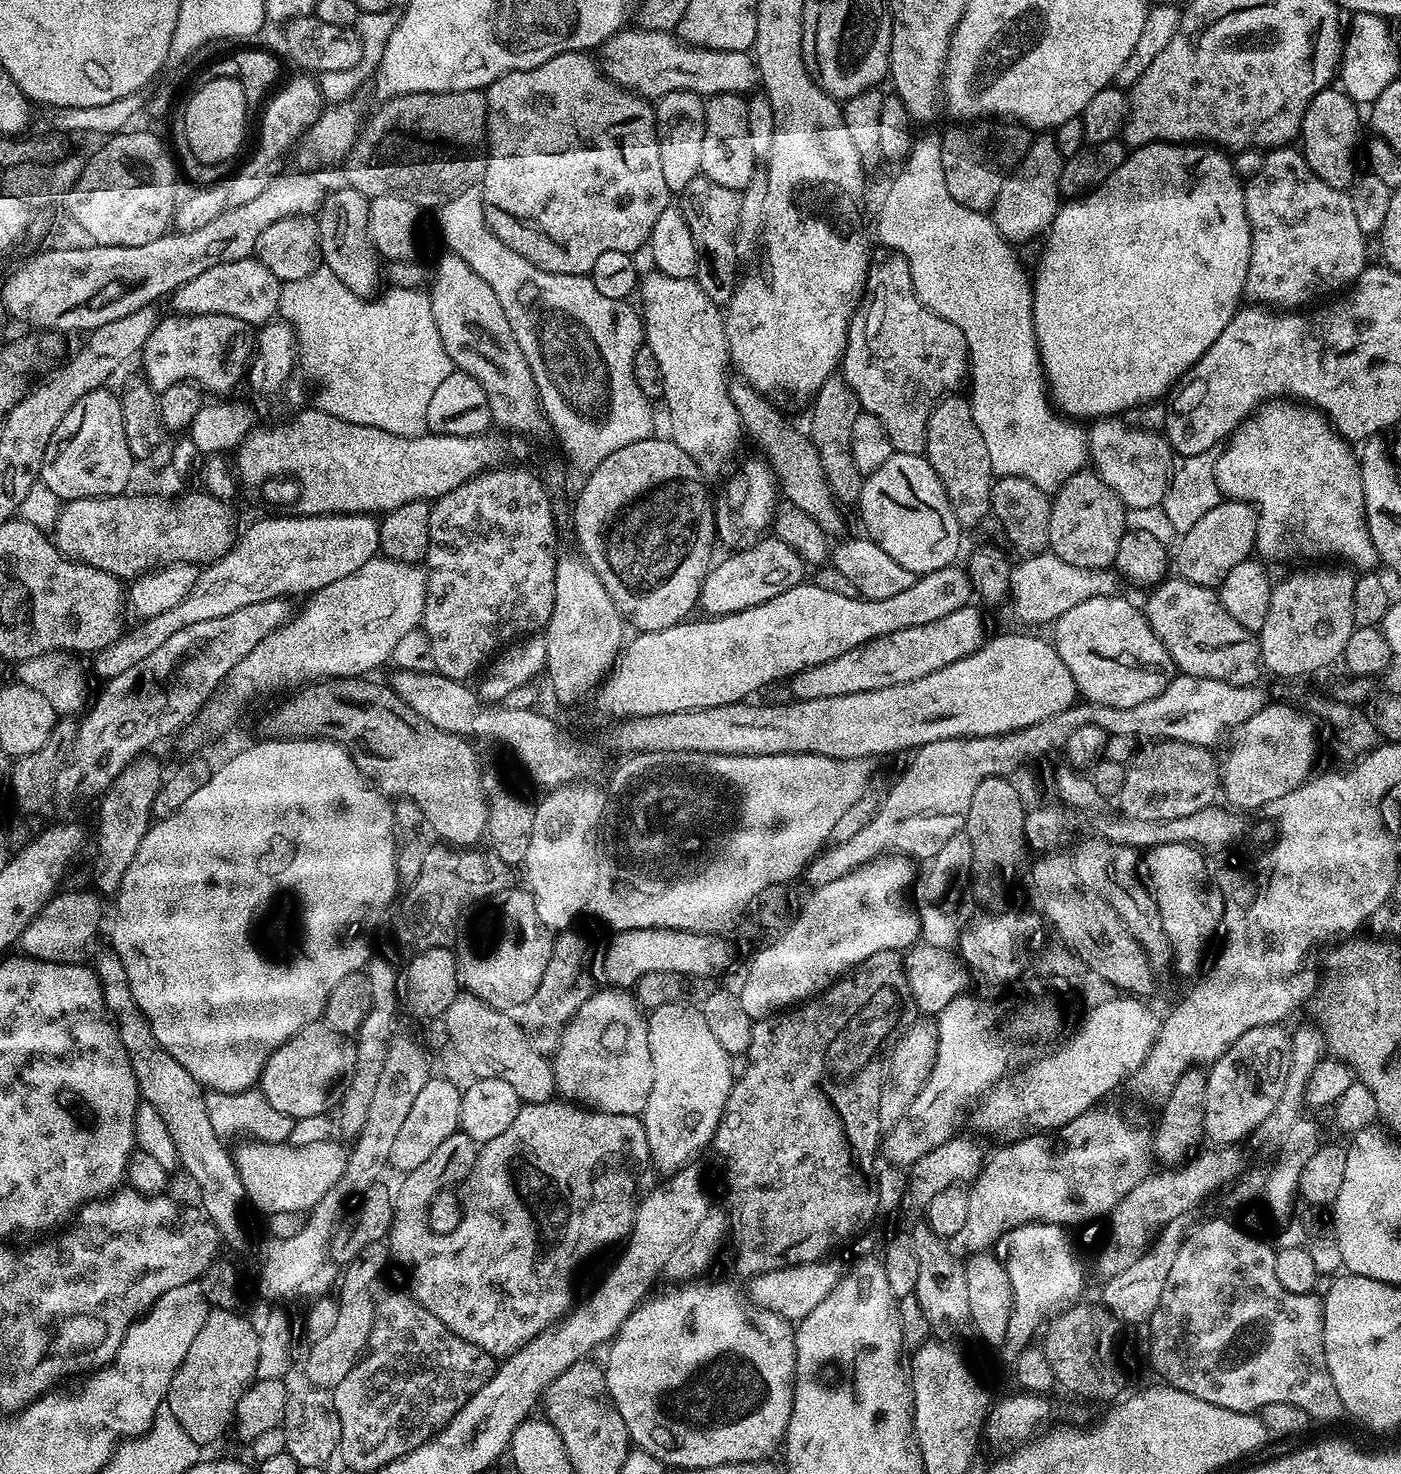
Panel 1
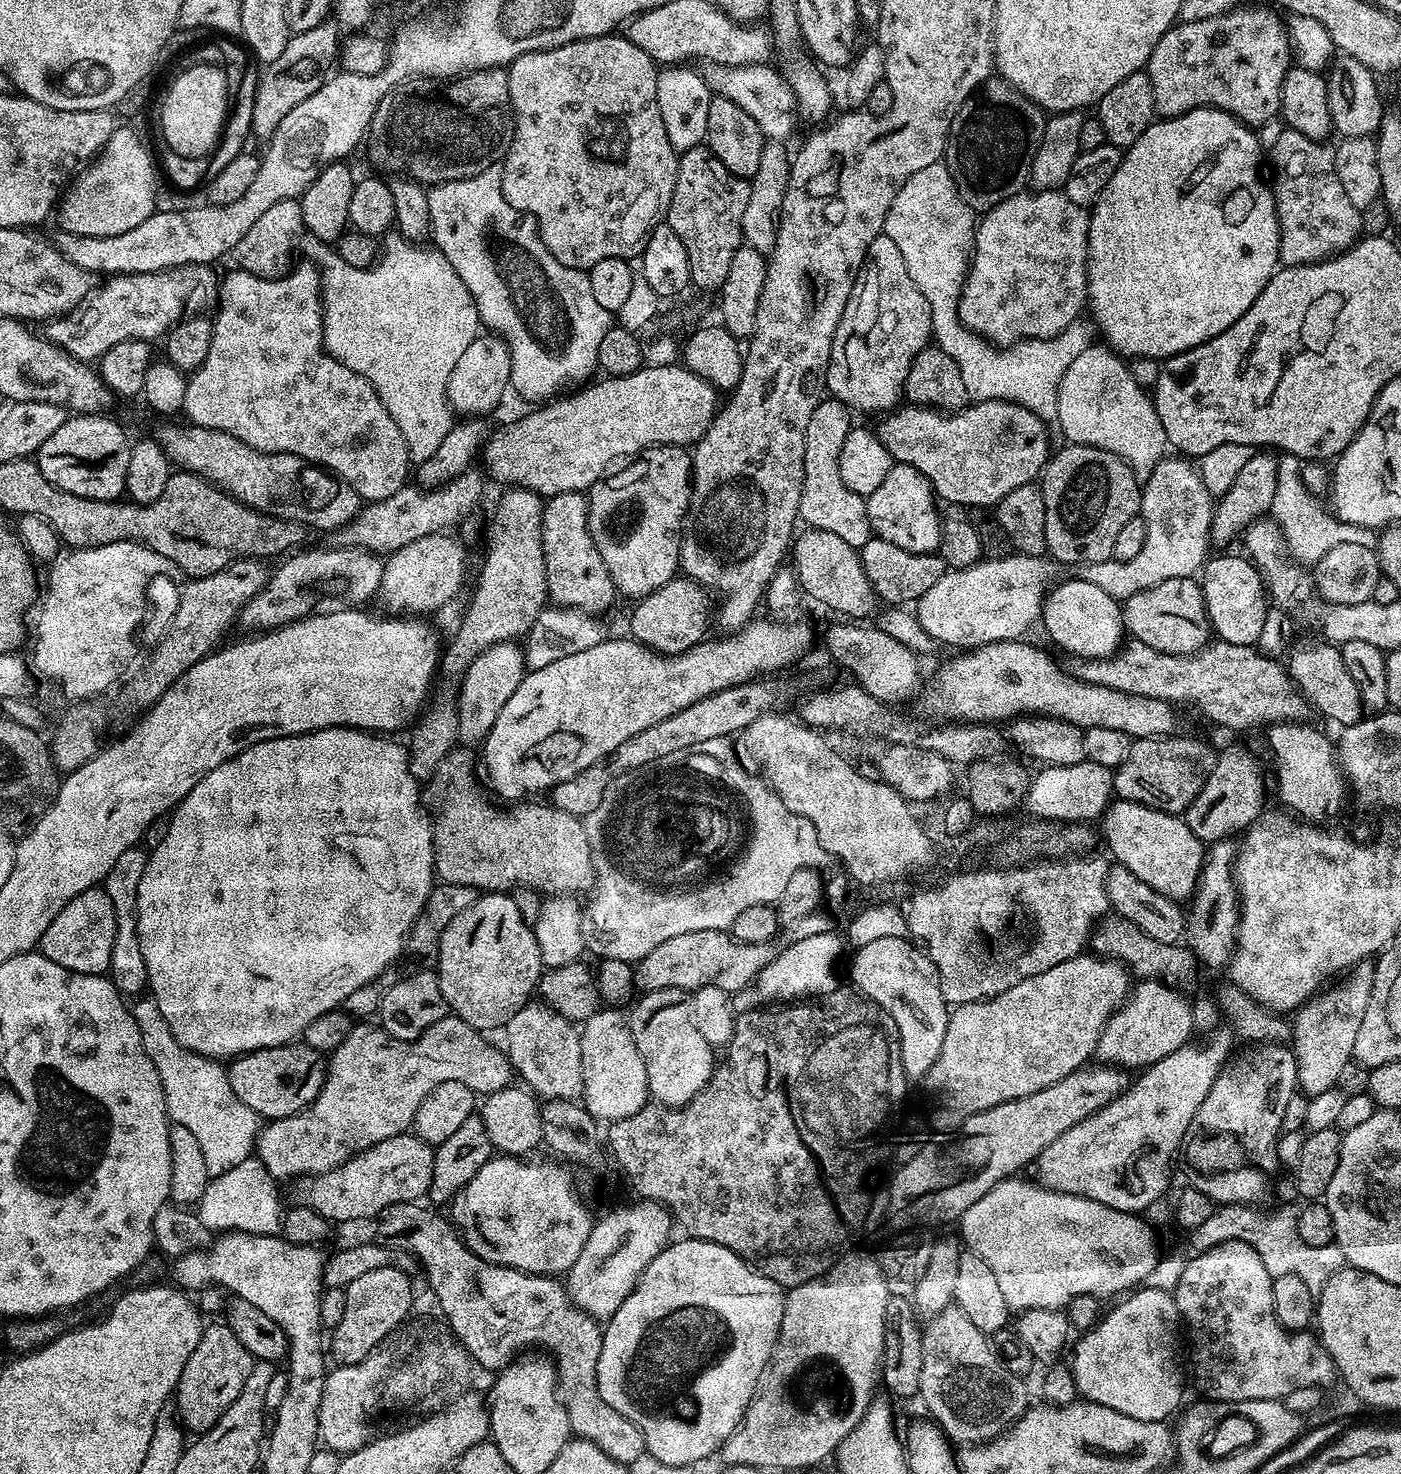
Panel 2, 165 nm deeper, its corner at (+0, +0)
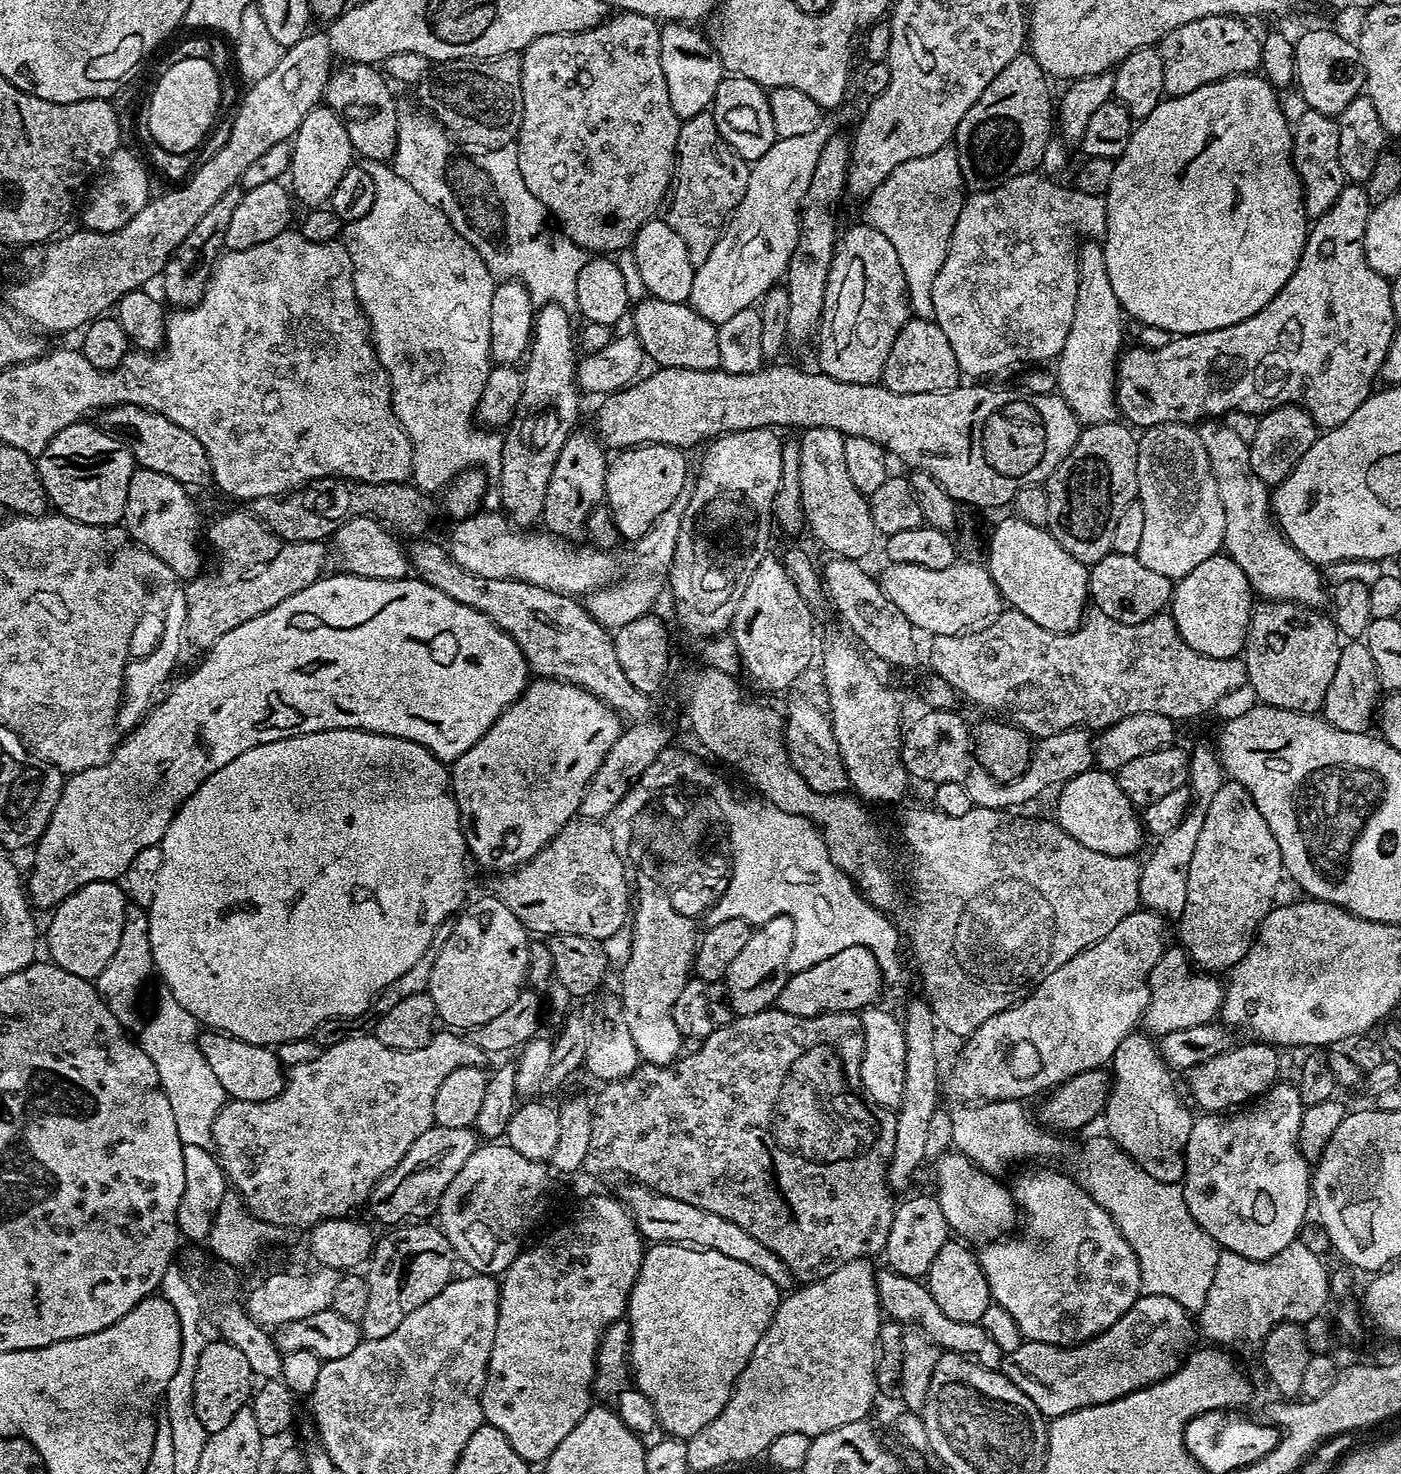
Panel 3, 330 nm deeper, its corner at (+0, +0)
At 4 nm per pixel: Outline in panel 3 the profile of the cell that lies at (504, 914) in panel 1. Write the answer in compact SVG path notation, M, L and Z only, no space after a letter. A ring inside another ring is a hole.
M487 895L473 904L471 901L455 917L449 927L446 942L442 942L442 950L438 950L438 958L434 958L434 970L430 970L428 996L434 1002L439 1023L452 1030L471 1030L490 1022L490 1018L497 1014L502 1014L502 1010L506 1010L506 1006L518 998L528 978L530 933L522 922L518 922L518 918L514 918L514 914L510 914L501 900L496 899L495 895Z

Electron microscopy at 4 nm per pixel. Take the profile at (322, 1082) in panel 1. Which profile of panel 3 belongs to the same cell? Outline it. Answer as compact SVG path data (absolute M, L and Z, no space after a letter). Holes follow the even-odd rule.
M204 1030L198 1036L200 1049L218 1082L222 1082L222 1090L233 1100L246 1102L266 1102L278 1094L282 1094L286 1079L286 1069L276 1057L271 1047L263 1044L251 1044L237 1036L226 1032Z

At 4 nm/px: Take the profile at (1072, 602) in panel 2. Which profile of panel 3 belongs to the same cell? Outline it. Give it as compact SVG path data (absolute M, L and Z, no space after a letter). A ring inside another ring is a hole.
M1014 514L987 537L986 567L1009 609L1026 614L1051 632L1072 632L1086 615L1090 604L1088 568L1073 558L1055 540L1047 527L1030 526Z

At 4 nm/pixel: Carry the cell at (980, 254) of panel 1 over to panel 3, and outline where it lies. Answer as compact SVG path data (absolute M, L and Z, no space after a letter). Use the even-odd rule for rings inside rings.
M949 146L942 150L934 150L934 154L926 154L922 158L910 158L910 162L902 162L886 177L867 197L868 205L864 208L863 219L878 234L886 234L890 238L890 246L898 254L898 266L902 266L902 274L908 287L908 302L913 317L922 320L933 319L932 287L936 271L946 258L948 240L952 236L952 227L962 210L966 199L964 179L958 166L958 154L955 147Z

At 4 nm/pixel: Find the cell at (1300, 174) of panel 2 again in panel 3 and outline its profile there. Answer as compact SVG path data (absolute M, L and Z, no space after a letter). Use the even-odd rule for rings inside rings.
M1304 110L1292 129L1292 161L1304 192L1304 210L1309 217L1326 214L1330 206L1344 189L1346 177L1342 162L1338 158L1338 120L1337 117Z

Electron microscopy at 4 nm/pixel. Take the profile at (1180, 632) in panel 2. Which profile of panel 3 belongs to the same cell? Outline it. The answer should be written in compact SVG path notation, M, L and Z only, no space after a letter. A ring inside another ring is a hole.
M1111 551L1088 568L1088 594L1102 614L1118 622L1137 624L1165 611L1172 603L1173 581L1140 564L1139 555L1127 556Z

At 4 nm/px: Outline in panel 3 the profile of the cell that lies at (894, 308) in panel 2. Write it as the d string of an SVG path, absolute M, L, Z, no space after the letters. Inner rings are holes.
M867 222L859 223L845 232L843 229L836 241L836 251L828 271L828 285L824 295L826 319L818 340L818 368L830 378L838 378L838 382L875 384L884 375L886 358L890 354L890 346L894 346L894 338L898 338L902 326L910 319L910 305L906 278L902 274L902 266L898 266L898 254L894 251L894 246L890 246L890 238L886 238L886 234L878 234L878 230L871 228Z

